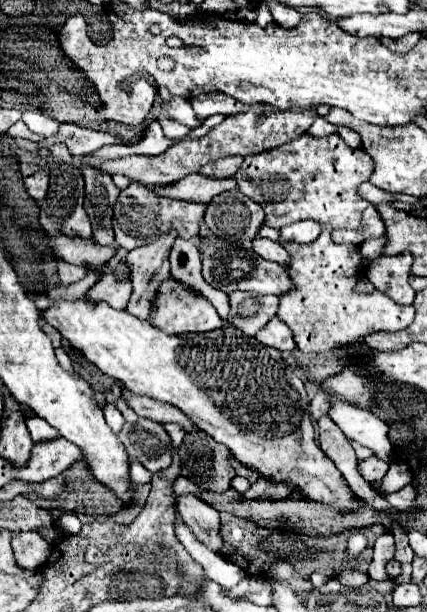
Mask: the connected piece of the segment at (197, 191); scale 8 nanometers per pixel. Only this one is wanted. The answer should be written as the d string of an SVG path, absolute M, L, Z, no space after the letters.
M191 174L171 186L165 188L153 188L155 194L167 196L167 198L177 198L177 200L189 200L189 202L201 202L209 204L217 194L233 190L235 188L235 178L203 178L203 174Z

